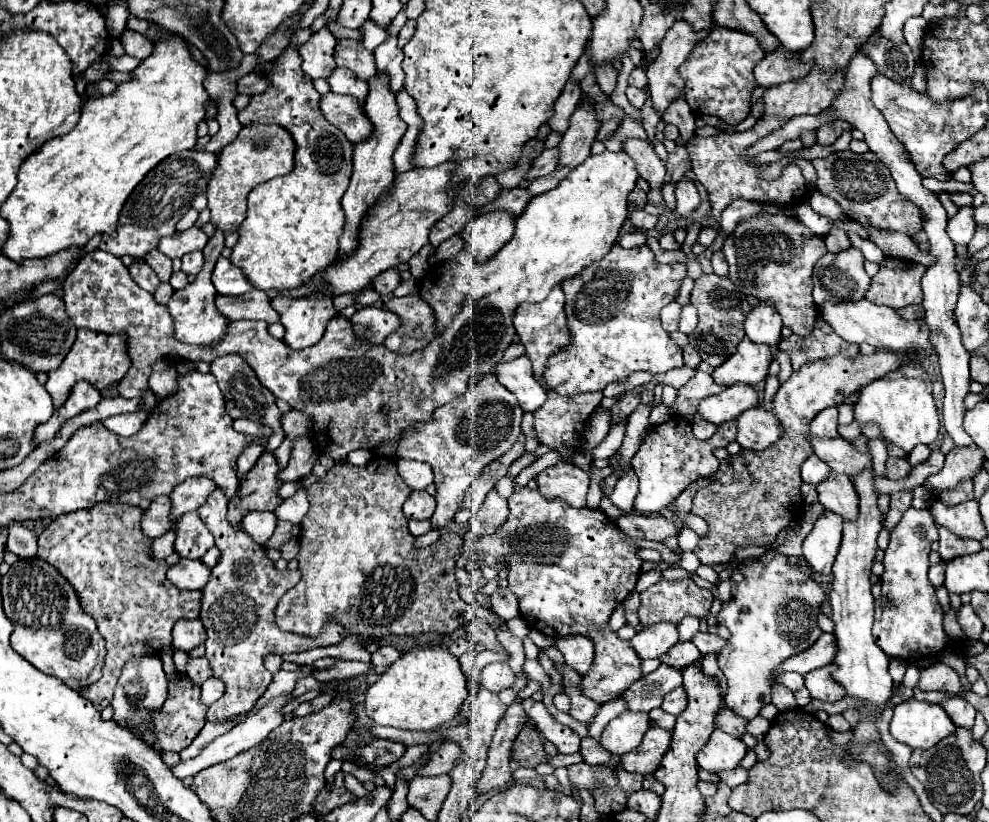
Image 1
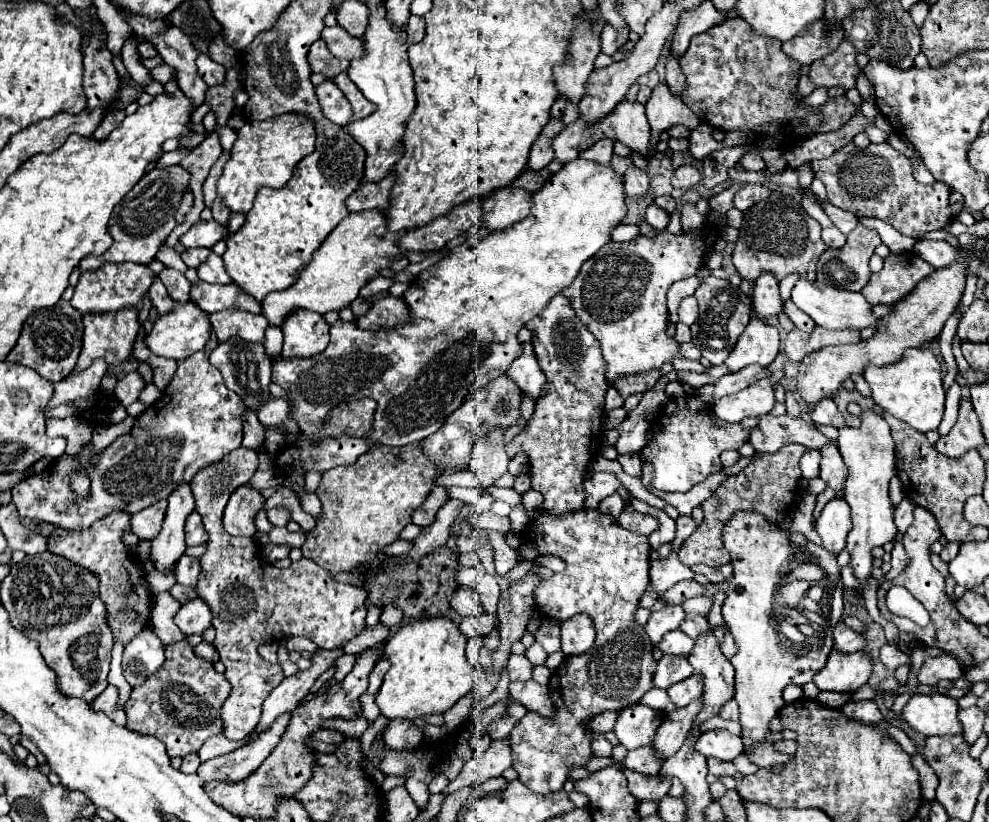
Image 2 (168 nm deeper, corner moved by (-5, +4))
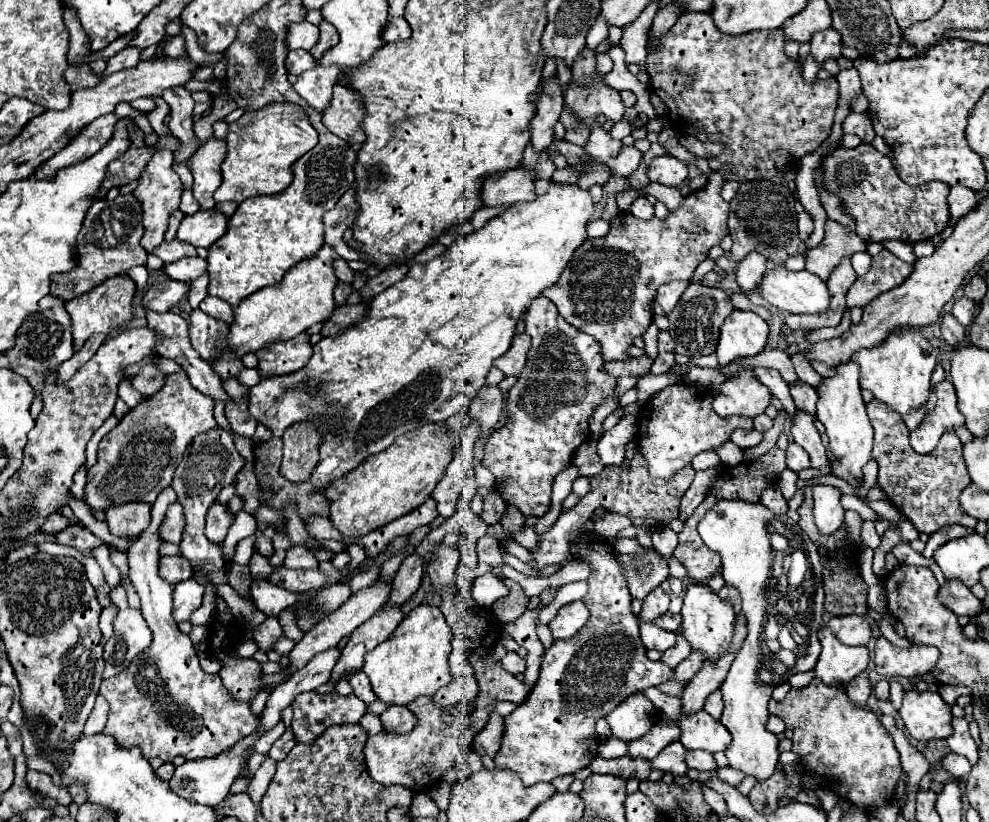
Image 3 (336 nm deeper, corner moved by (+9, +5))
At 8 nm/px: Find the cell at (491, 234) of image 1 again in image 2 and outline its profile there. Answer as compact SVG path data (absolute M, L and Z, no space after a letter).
M499 188L493 192L491 198L483 204L481 226L489 228L491 232L501 232L507 226L527 218L531 212L531 194L519 188Z

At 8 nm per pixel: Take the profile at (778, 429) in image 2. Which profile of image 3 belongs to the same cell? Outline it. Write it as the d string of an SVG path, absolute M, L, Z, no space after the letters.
M735 429L735 431L731 433L731 441L733 441L737 447L741 447L741 449L755 447L755 445L759 445L759 443L761 443L761 439L763 439L763 435L761 435L761 433L757 433L755 429L751 429L751 431Z

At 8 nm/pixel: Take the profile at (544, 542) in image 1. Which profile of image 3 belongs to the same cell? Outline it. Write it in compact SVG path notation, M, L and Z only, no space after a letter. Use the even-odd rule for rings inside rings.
M589 533L571 545L571 555L589 563L593 569L587 579L589 591L583 597L583 603L591 613L583 627L583 651L569 651L569 655L543 655L545 675L539 675L531 689L531 703L523 701L505 717L501 749L493 759L499 769L515 771L527 787L539 781L549 783L559 775L571 775L587 767L597 757L597 719L605 717L629 695L647 687L657 687L673 677L671 667L647 657L639 639L639 617L631 611L631 593L625 585L621 565L617 565L613 547L603 537ZM555 667L557 673L569 675L557 677L565 681L563 685L551 685L549 673L555 677Z

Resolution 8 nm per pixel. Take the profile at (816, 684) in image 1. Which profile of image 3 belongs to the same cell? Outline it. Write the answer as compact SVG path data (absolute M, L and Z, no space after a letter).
M823 627L819 631L821 641L821 657L815 667L815 677L819 677L823 683L849 683L855 675L867 669L869 663L869 649L865 645L849 647L843 645L829 627Z

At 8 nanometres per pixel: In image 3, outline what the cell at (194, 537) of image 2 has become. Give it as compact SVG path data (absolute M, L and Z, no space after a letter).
M173 503L167 513L165 519L161 523L161 539L169 541L169 543L179 543L181 541L181 533L185 527L185 517L183 517L183 509L179 503Z

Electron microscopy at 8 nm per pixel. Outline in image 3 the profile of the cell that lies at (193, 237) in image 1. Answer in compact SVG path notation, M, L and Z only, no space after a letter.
M201 209L193 215L185 215L185 219L179 225L177 239L187 241L195 247L209 249L219 237L225 235L227 223L229 217L219 213L219 209L209 209L209 211Z

